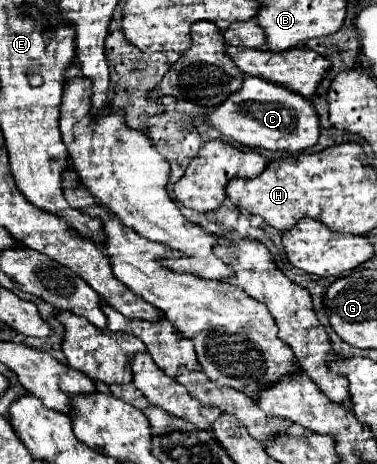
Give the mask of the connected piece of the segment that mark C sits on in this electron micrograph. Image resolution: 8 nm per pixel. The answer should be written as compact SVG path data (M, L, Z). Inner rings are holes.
M246 77L242 89L232 93L222 105L214 107L206 119L222 133L224 139L244 147L262 147L270 151L304 151L314 147L320 137L320 119L314 105L306 97L282 85L272 85L260 77Z

